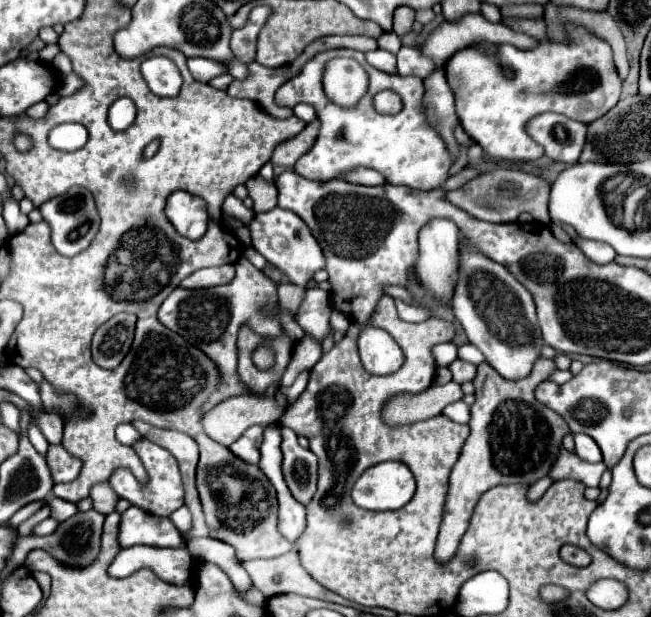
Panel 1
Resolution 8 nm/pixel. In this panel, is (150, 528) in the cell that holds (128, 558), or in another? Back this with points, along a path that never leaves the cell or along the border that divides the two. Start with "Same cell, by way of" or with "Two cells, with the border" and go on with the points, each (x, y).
Two cells, with the border (122, 548), (129, 548), (135, 545), (146, 545), (160, 548), (186, 547)

